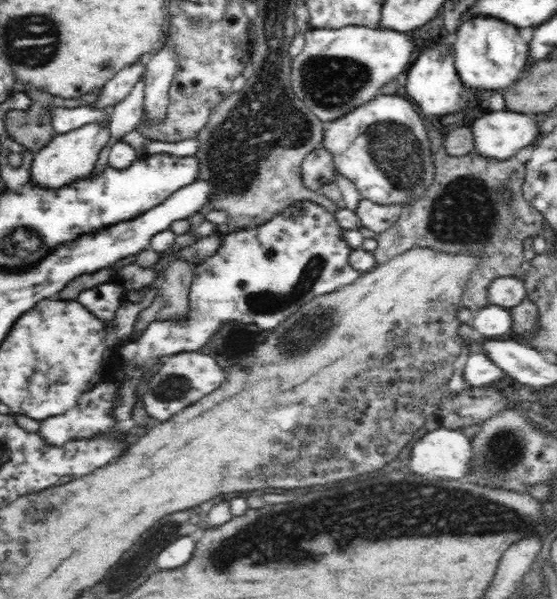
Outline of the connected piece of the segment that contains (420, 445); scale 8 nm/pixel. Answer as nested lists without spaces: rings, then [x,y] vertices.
[[[431,425],[431,429],[426,432],[423,438],[419,438],[413,444],[409,458],[409,472],[423,477],[469,479],[472,476],[470,470],[470,461],[472,448],[470,440],[464,436],[461,430],[448,430],[447,428],[438,428]]]

